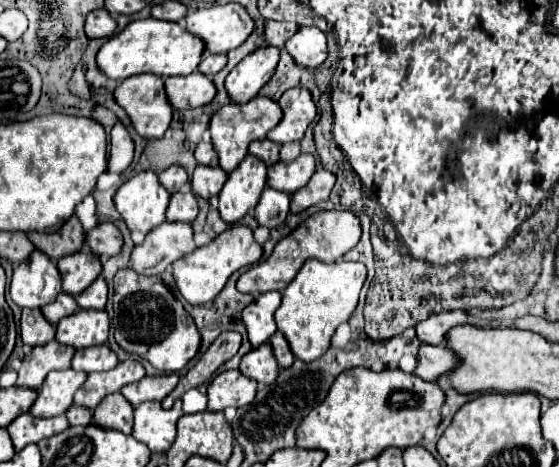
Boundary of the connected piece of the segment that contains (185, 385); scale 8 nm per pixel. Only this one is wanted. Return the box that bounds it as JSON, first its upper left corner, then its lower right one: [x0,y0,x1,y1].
[163,331,241,409]

